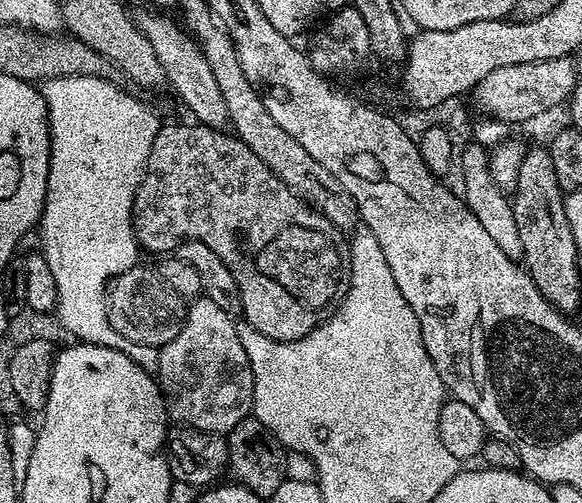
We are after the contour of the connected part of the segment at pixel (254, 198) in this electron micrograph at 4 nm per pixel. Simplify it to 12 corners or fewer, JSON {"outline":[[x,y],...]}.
{"outline":[[159,126],[139,248],[204,241],[240,315],[296,341],[348,243],[233,133]]}

